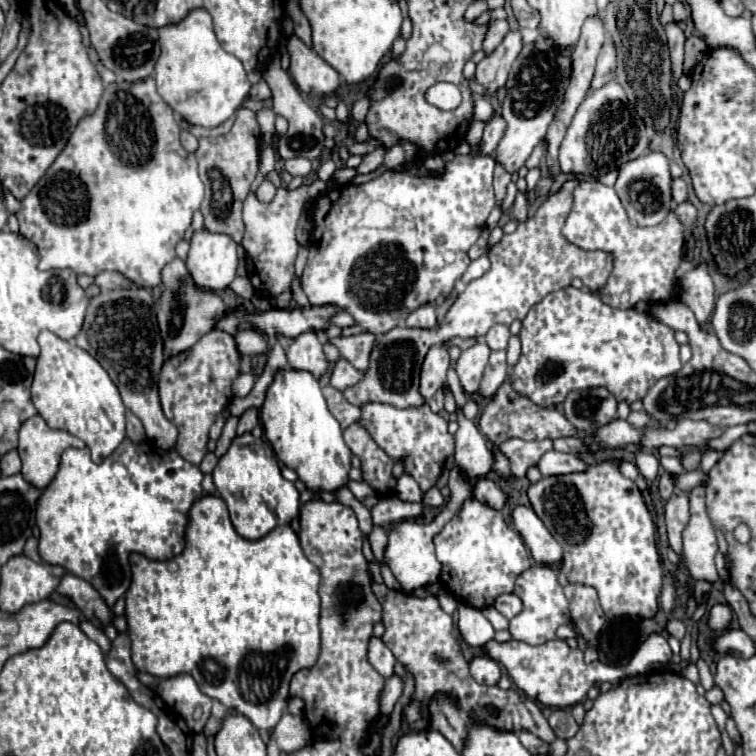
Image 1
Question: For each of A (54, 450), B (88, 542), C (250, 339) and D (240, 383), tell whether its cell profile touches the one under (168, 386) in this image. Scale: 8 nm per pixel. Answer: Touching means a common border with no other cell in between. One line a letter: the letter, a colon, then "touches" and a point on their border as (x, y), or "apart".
A: apart
B: touches (184, 458)
C: touches (237, 345)
D: touches (231, 386)

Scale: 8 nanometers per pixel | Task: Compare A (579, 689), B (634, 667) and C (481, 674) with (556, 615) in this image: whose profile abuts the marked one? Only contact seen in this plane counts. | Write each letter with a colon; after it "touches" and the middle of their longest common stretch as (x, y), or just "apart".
A: touches (531, 643)
B: apart
C: apart

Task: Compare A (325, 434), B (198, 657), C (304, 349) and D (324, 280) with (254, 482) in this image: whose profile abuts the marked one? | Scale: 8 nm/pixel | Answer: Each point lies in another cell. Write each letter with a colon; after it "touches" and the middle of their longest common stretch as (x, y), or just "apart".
A: touches (272, 448)
B: touches (234, 526)
C: apart
D: apart

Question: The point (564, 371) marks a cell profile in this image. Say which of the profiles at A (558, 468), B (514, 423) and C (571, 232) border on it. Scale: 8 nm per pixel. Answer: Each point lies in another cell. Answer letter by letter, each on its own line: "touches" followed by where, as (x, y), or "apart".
A: apart
B: touches (526, 396)
C: touches (612, 306)

